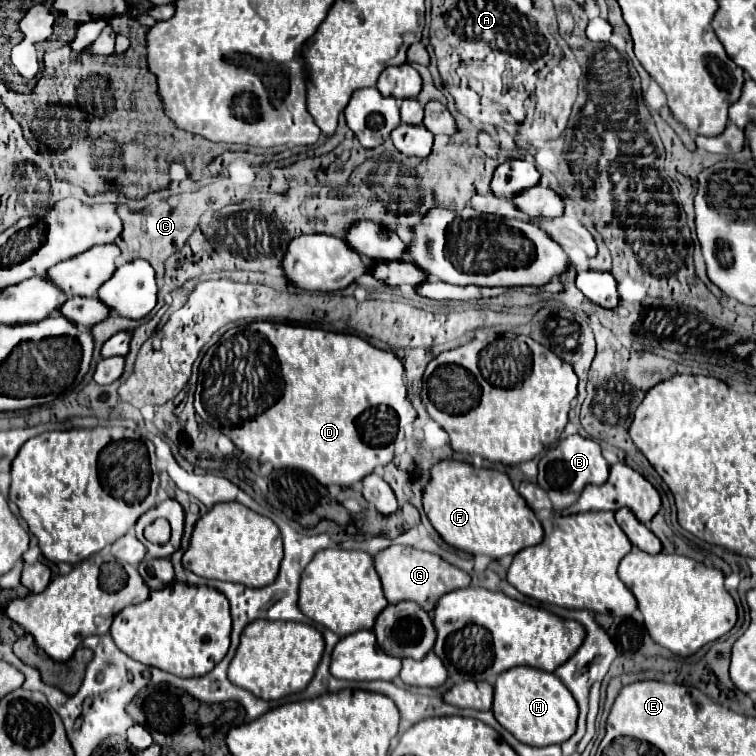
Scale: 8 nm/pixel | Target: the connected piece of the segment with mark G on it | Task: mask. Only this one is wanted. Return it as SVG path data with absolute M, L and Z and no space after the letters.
M391 545L383 549L381 553L377 553L375 569L381 577L383 591L389 603L399 603L399 601L409 599L409 601L419 603L425 611L433 611L443 595L455 589L463 589L471 583L471 577L465 571L447 563L443 557L413 549L413 547L405 547L405 545Z

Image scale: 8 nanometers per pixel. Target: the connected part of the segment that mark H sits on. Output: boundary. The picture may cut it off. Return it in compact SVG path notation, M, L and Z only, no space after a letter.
M513 667L497 677L494 684L492 711L495 719L511 731L519 741L545 747L567 741L577 727L577 703L571 691L553 673L533 667Z

